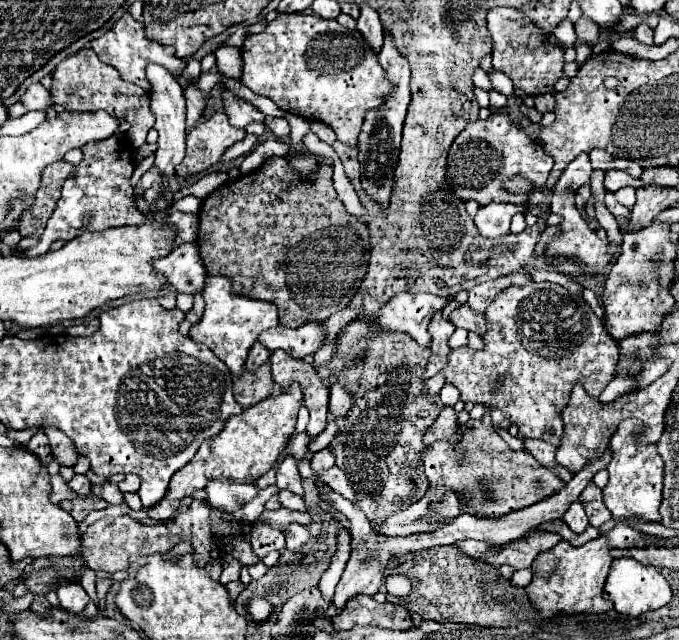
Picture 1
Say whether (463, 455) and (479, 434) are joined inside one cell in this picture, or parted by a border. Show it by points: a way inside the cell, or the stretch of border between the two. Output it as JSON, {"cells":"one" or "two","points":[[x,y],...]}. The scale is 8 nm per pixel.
{"cells":"one","points":[[472,447]]}

